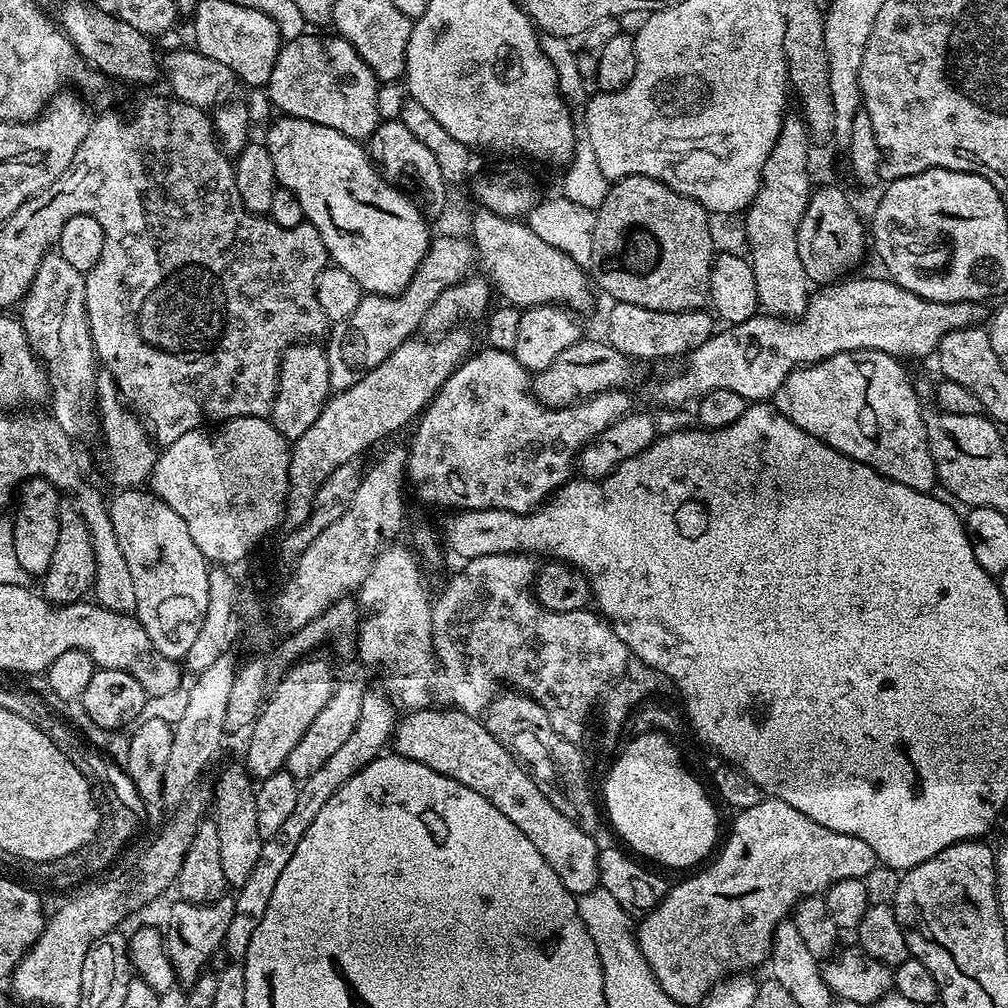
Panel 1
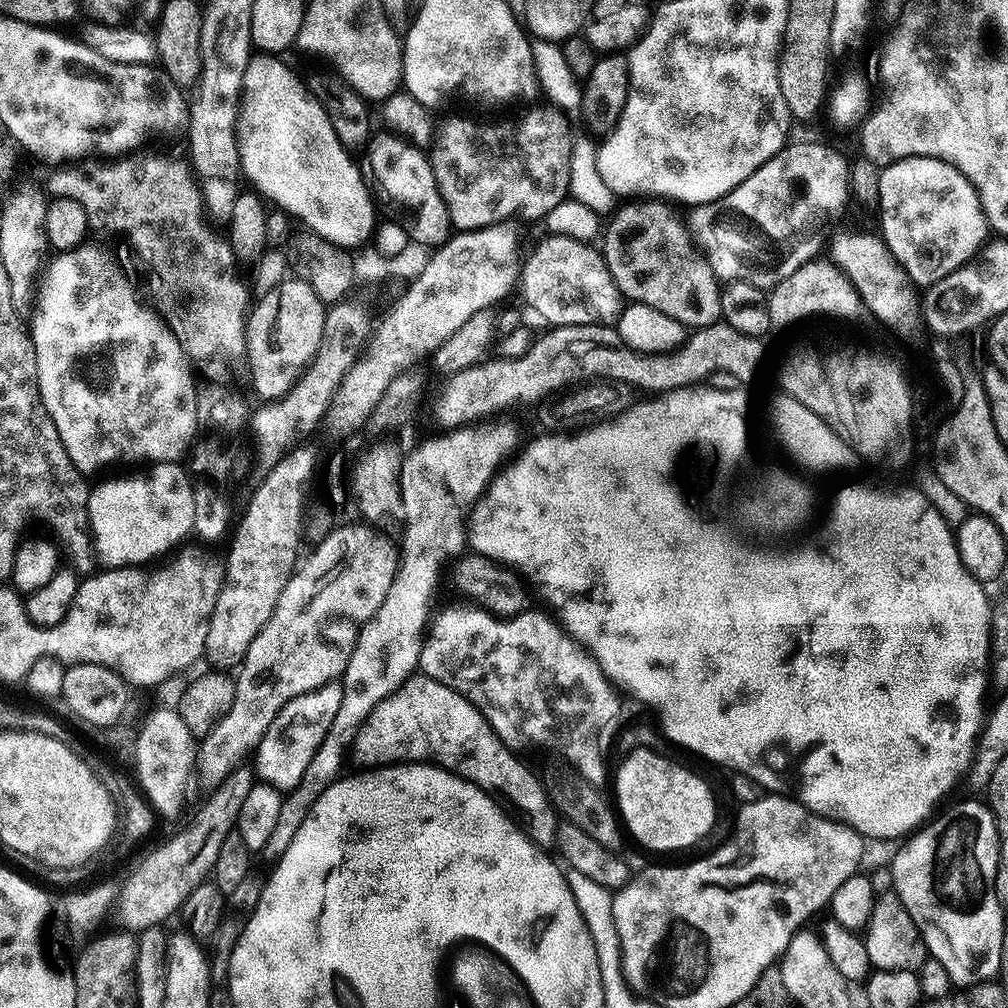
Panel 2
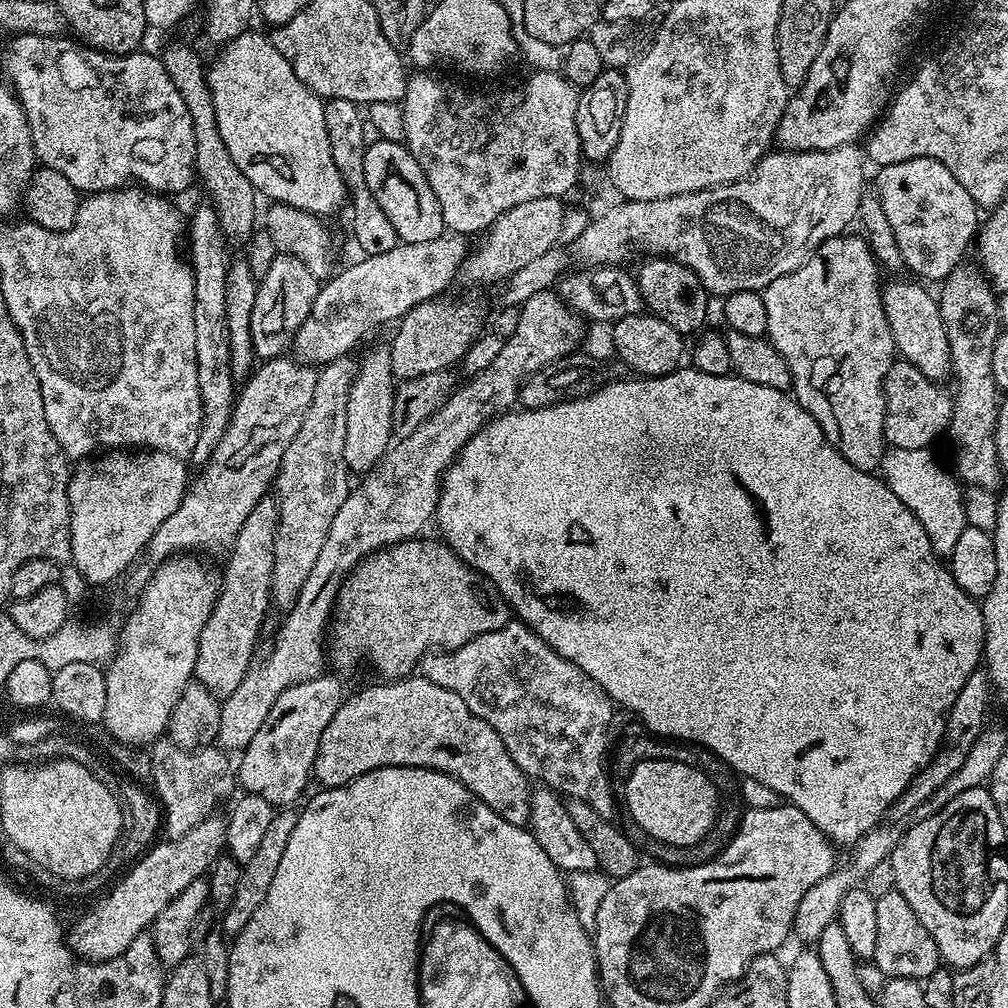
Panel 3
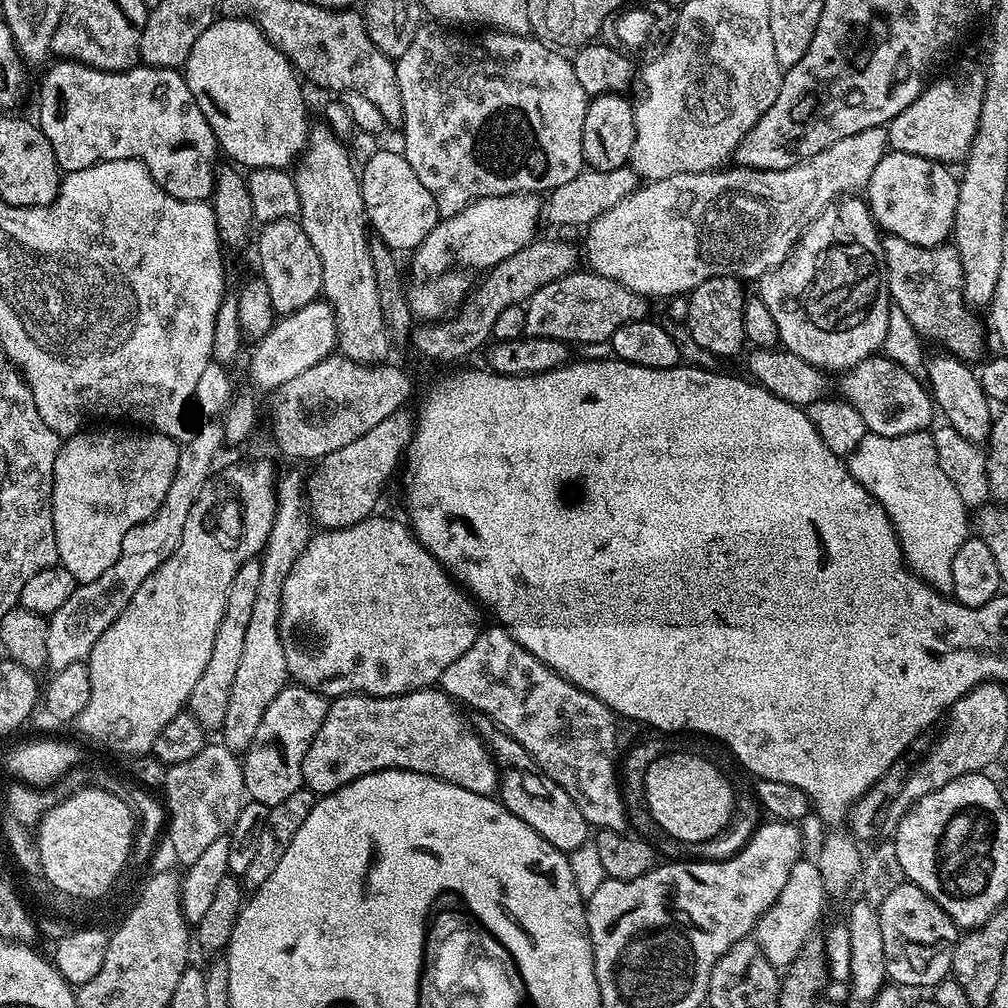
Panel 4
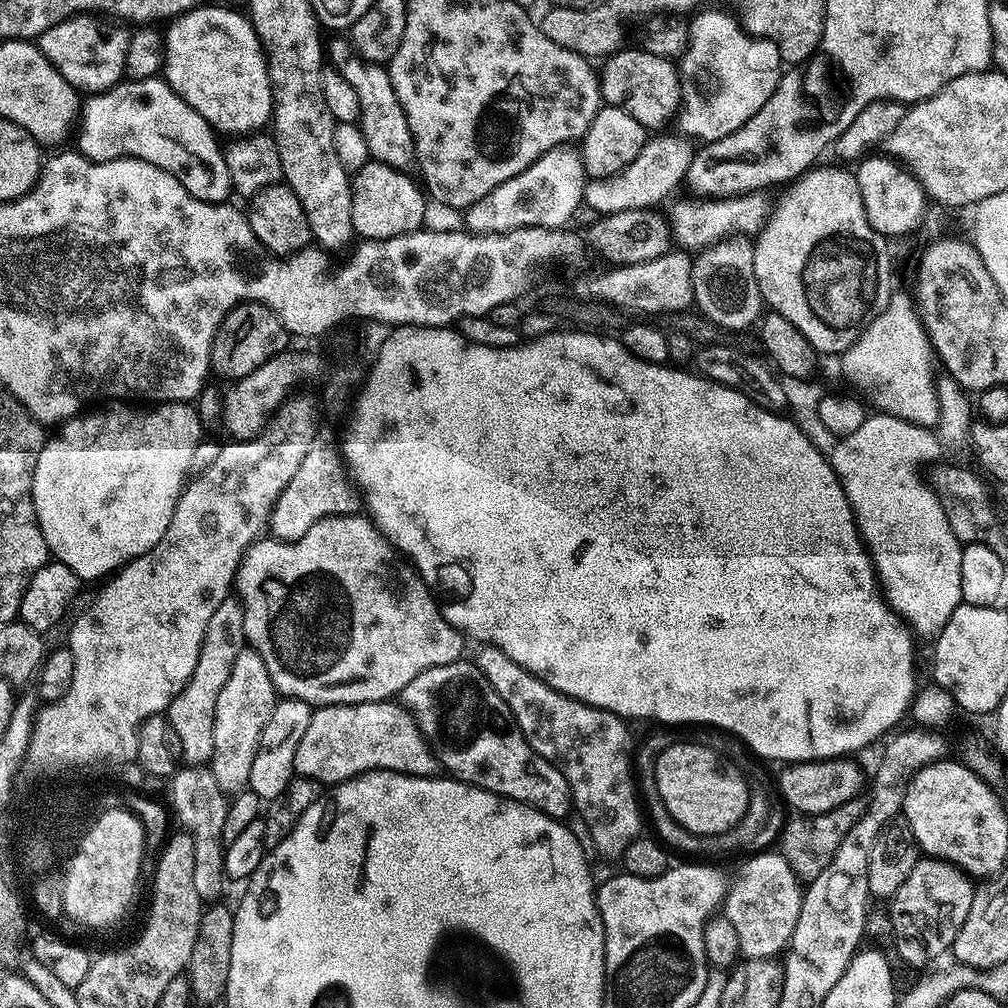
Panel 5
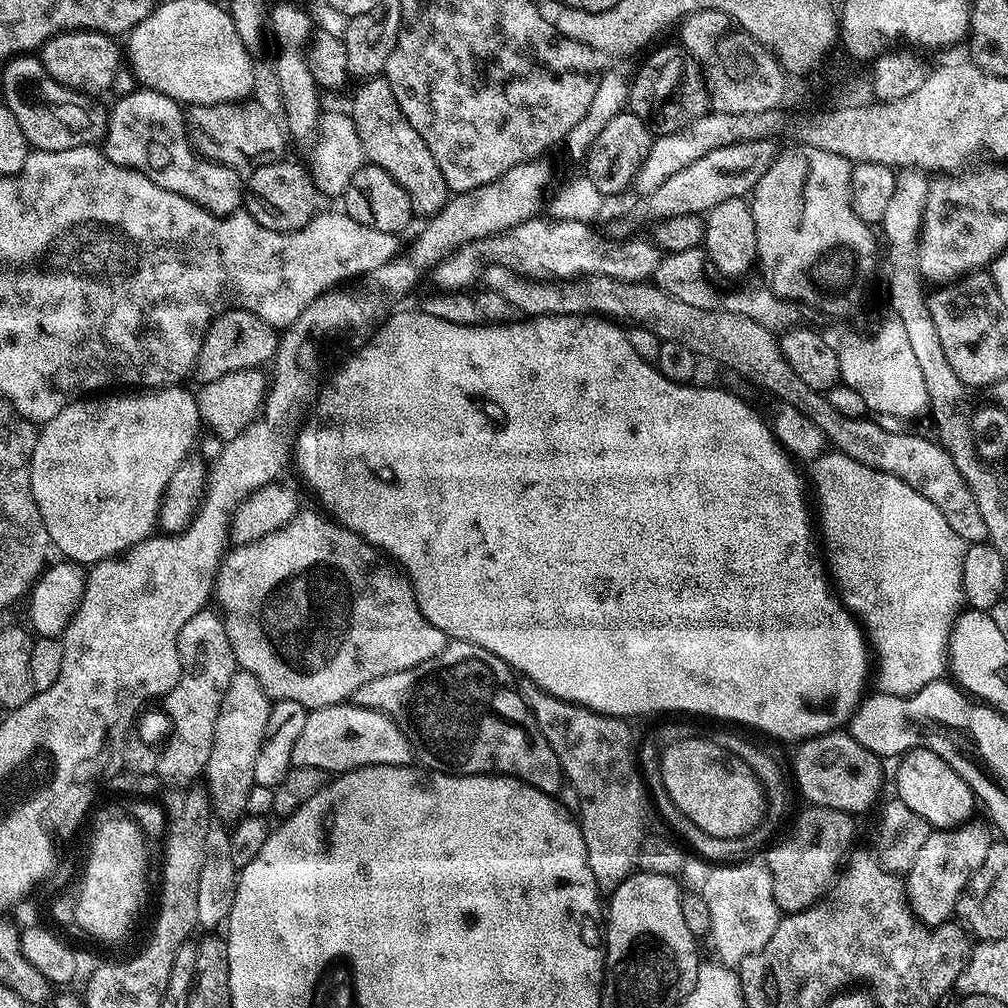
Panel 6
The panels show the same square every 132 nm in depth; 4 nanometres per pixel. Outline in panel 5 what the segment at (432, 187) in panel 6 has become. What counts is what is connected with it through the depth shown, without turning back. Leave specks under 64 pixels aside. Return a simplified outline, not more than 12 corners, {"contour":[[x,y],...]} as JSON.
{"contour":[[327,41],[326,56],[360,103],[377,164],[415,161],[410,122],[387,67]]}

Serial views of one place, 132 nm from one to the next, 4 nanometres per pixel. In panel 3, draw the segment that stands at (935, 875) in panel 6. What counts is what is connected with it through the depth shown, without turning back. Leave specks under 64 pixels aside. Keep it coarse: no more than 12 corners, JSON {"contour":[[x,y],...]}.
{"contour":[[876,897],[878,946],[886,978],[923,982],[940,951],[910,902]]}

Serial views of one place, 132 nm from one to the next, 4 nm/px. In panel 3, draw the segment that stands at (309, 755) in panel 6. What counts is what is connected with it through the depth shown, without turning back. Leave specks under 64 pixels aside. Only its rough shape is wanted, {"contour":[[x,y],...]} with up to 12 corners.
{"contour":[[425,676],[351,693],[321,789],[379,768],[453,776],[506,822],[529,777],[494,726]]}

